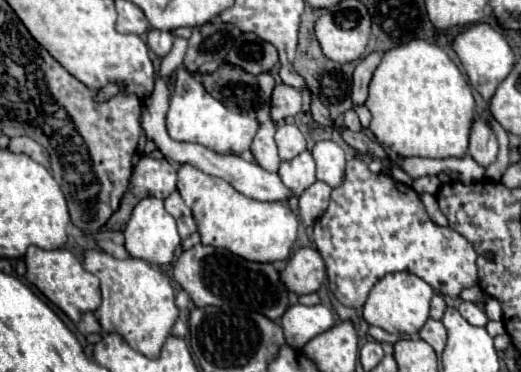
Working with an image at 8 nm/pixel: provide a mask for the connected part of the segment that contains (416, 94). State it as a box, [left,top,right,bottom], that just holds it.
[364,38,474,158]

